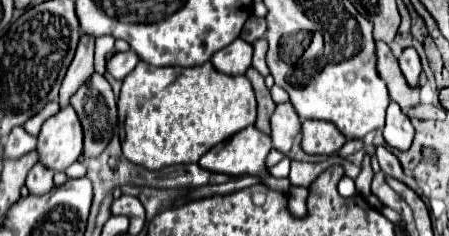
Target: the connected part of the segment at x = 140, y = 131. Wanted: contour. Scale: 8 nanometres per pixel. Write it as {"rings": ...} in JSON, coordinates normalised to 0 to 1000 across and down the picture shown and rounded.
{"rings":[[[312,254],[272,347],[263,500],[267,542],[276,534],[276,585],[267,585],[276,661],[330,720],[356,720],[379,695],[441,686],[472,619],[566,525],[570,415],[548,322],[494,314],[468,263],[450,288],[352,288]]]}

